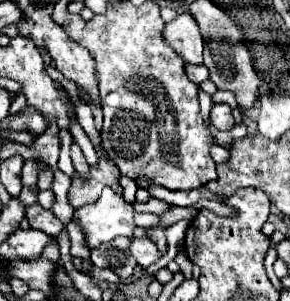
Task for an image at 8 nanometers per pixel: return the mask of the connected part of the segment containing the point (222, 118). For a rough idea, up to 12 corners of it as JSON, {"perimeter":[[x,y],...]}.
{"perimeter":[[213,104],[211,124],[217,130],[233,128],[231,108]]}

